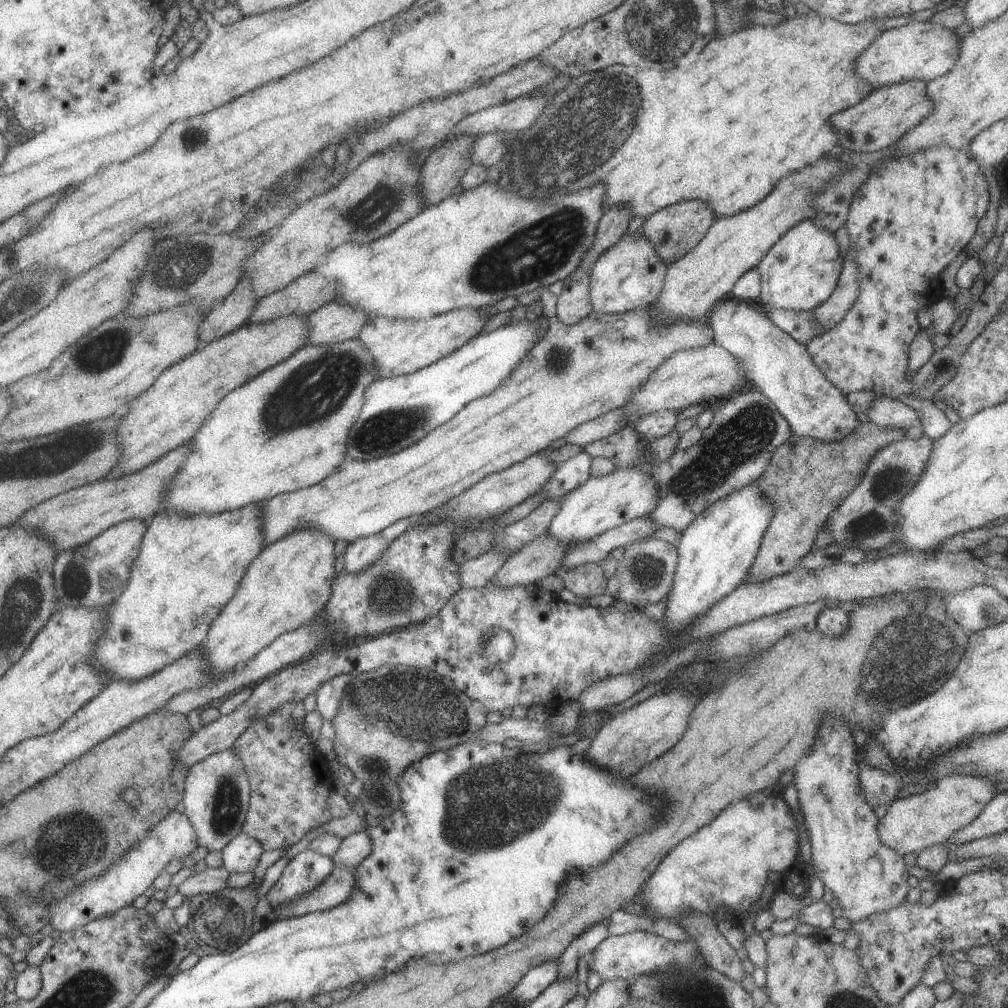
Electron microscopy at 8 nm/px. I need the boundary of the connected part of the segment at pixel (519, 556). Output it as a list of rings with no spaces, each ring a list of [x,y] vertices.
[[[547,533],[536,536],[509,554],[489,583],[502,587],[535,585],[546,576],[555,574],[562,566],[569,546],[571,544]]]

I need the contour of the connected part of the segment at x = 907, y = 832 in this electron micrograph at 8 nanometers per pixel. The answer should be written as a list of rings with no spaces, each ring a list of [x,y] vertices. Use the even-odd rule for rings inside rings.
[[[957,773],[944,776],[936,783],[921,794],[895,799],[886,808],[885,815],[878,818],[876,826],[879,842],[883,846],[903,856],[949,841],[960,828],[975,820],[985,804],[998,792],[995,791],[997,783]]]

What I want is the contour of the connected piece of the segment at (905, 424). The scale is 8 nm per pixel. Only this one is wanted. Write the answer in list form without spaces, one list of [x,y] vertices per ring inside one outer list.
[[[873,397],[866,415],[869,421],[880,427],[895,427],[903,430],[917,424],[917,413],[910,407],[889,397]]]

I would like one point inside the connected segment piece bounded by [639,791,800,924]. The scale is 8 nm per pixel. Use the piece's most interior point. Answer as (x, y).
(726, 862)

